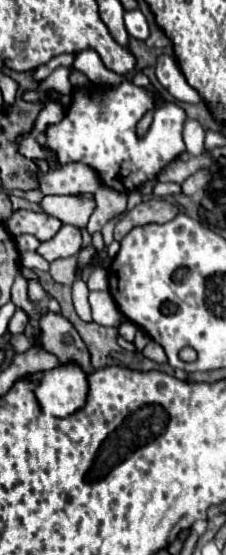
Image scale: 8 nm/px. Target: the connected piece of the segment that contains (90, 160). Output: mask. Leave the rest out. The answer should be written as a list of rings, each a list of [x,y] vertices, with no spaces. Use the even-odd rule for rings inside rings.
[[[127,79],[115,87],[103,87],[103,85],[75,87],[73,89],[73,107],[69,107],[69,111],[65,111],[65,115],[59,123],[47,127],[43,147],[55,153],[55,159],[59,165],[79,161],[79,163],[91,167],[99,175],[99,179],[103,181],[105,187],[115,189],[119,193],[131,193],[131,191],[139,189],[143,183],[155,179],[171,161],[175,161],[181,153],[185,153],[185,143],[181,137],[185,119],[187,119],[187,115],[177,103],[159,103],[155,93],[151,93],[149,89],[139,87]],[[151,109],[153,109],[153,123],[151,123],[147,135],[143,139],[139,139],[135,133],[135,125]]]

